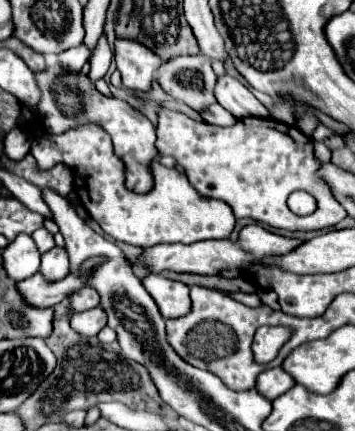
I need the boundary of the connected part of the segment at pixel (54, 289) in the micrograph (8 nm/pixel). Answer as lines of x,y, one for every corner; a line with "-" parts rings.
40,273
16,283
16,289
24,297
24,303
32,305
34,309
52,307
52,305
60,303
64,297
68,297
68,293
72,293
80,287
82,287
82,281
78,277
68,275
64,281
48,283
42,279

